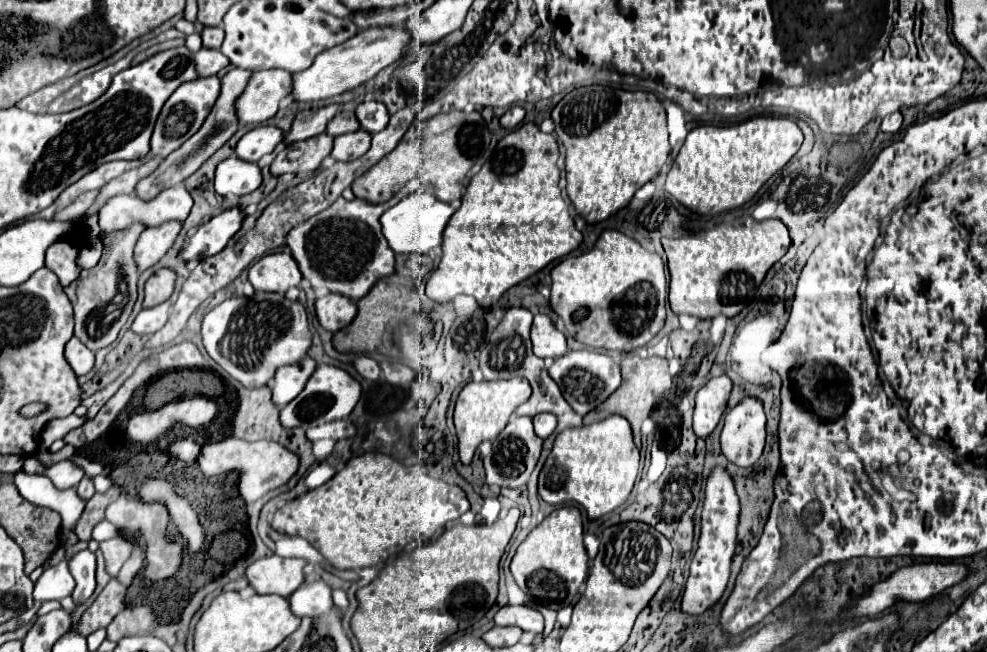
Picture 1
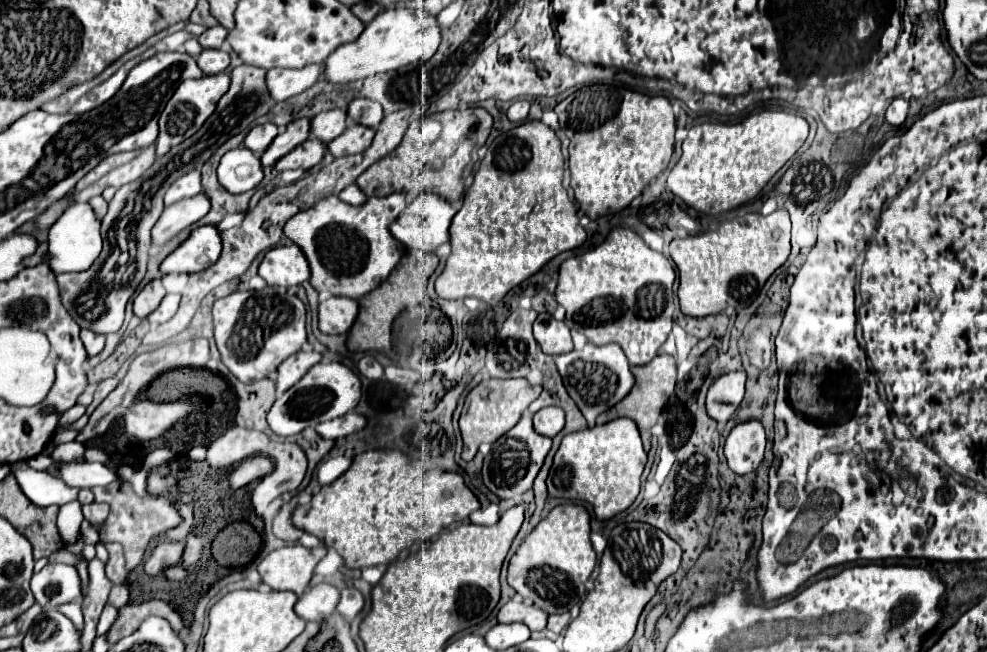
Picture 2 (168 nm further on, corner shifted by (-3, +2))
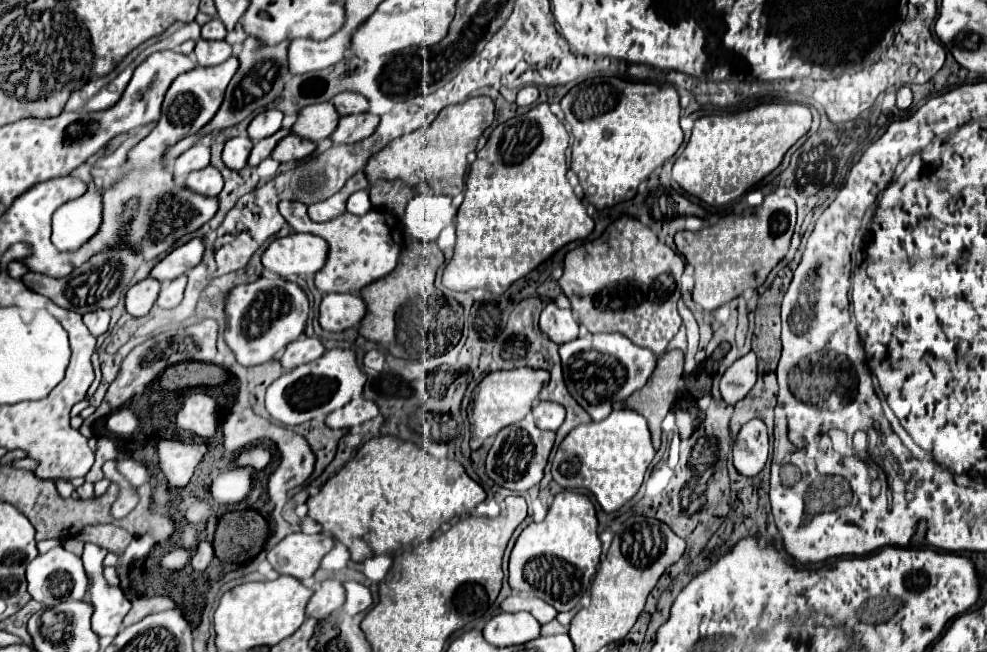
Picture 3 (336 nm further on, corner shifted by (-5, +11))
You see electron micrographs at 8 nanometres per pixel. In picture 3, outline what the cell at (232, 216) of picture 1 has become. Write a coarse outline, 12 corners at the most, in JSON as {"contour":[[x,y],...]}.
{"contour":[[202,239],[176,247],[154,265],[150,277],[164,283],[196,267]]}

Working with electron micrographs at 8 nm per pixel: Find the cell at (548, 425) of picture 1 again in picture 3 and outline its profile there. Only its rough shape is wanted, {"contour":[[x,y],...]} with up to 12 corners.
{"contour":[[538,401],[532,415],[538,429],[556,431],[564,423],[564,407]]}

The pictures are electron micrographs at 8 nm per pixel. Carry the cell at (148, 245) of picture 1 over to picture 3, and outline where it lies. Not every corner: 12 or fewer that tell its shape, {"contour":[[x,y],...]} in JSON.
{"contour":[[214,165],[192,171],[186,187],[216,197],[224,179]]}

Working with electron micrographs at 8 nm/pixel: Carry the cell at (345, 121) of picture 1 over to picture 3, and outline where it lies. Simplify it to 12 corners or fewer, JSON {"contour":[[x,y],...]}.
{"contour":[[332,103],[300,109],[292,133],[318,143],[334,133]]}

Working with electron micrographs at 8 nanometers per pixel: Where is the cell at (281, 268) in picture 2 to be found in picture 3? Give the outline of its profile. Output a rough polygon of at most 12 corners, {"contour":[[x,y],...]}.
{"contour":[[318,235],[276,237],[262,265],[282,277],[314,275],[328,257]]}

